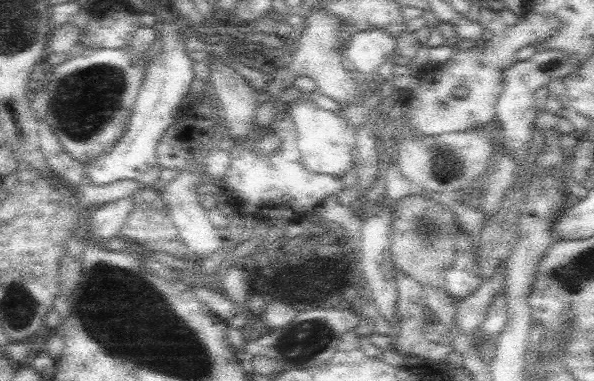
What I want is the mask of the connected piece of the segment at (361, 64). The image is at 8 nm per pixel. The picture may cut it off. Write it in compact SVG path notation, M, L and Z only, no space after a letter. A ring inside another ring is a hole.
M376 28L364 31L355 30L347 43L344 44L345 60L348 65L361 72L363 77L374 76L378 68L391 58L394 52L397 52L397 48L398 40L394 38L394 34L390 30Z

